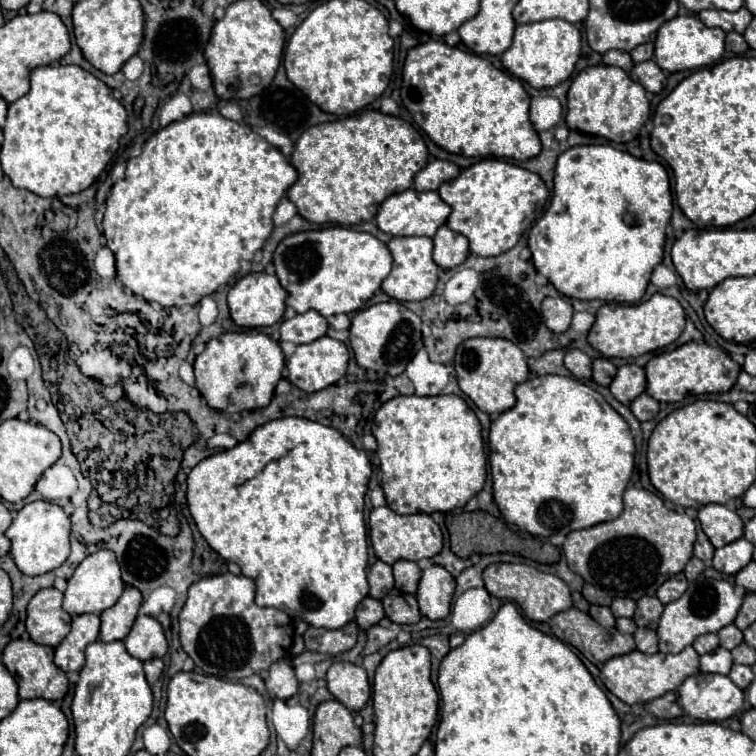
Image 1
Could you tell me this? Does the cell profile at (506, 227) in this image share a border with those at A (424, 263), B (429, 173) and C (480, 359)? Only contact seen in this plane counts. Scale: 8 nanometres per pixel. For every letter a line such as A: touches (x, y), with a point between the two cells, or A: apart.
A: apart
B: touches (450, 179)
C: apart

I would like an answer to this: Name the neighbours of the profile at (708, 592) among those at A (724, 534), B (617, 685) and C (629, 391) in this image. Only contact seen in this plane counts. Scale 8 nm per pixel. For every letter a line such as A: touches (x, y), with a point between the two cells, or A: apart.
A: apart
B: touches (673, 653)
C: apart

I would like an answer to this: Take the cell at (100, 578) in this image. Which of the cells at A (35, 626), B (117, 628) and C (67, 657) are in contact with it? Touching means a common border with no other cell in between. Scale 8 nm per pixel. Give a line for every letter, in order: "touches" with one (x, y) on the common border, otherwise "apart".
A: touches (63, 607)
B: touches (116, 601)
C: touches (85, 613)

